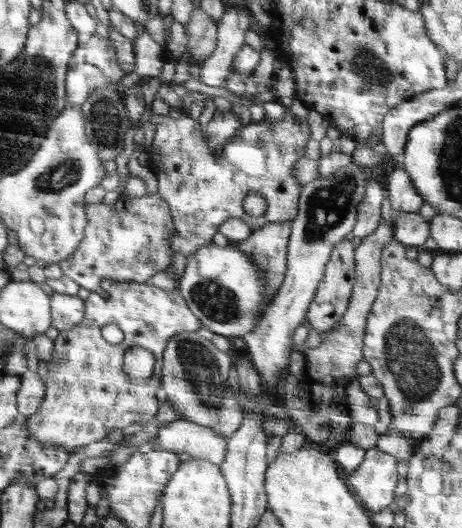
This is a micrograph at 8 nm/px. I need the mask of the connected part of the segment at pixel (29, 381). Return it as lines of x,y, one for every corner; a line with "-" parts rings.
26,370
21,377
17,391
17,410
20,418
24,419
40,409
45,398
45,381
34,371

